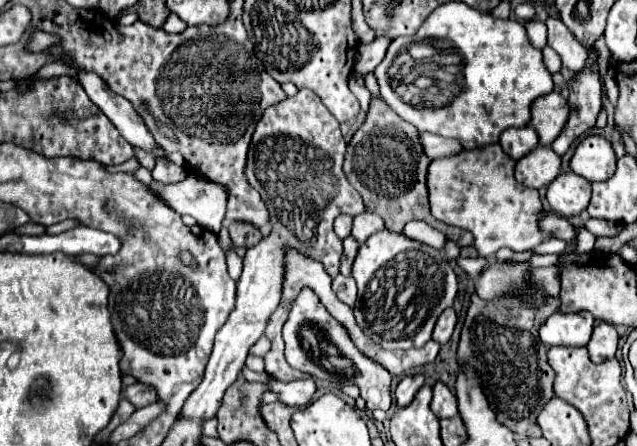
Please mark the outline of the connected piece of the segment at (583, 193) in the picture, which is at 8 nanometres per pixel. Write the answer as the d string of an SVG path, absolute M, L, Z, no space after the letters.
M574 171L560 173L546 191L546 201L552 211L564 217L582 213L590 201L590 181L582 179Z

